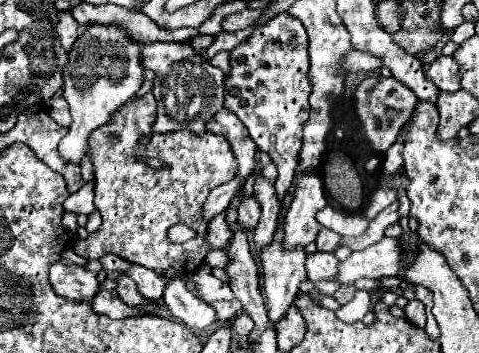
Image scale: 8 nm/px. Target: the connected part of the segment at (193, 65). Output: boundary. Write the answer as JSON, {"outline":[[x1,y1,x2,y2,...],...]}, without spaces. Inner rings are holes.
{"outline":[[148,43,142,45,142,63,154,71,152,93,158,103,158,117,154,131,190,129,204,133,204,123,224,107,224,73,192,49,188,43]]}

